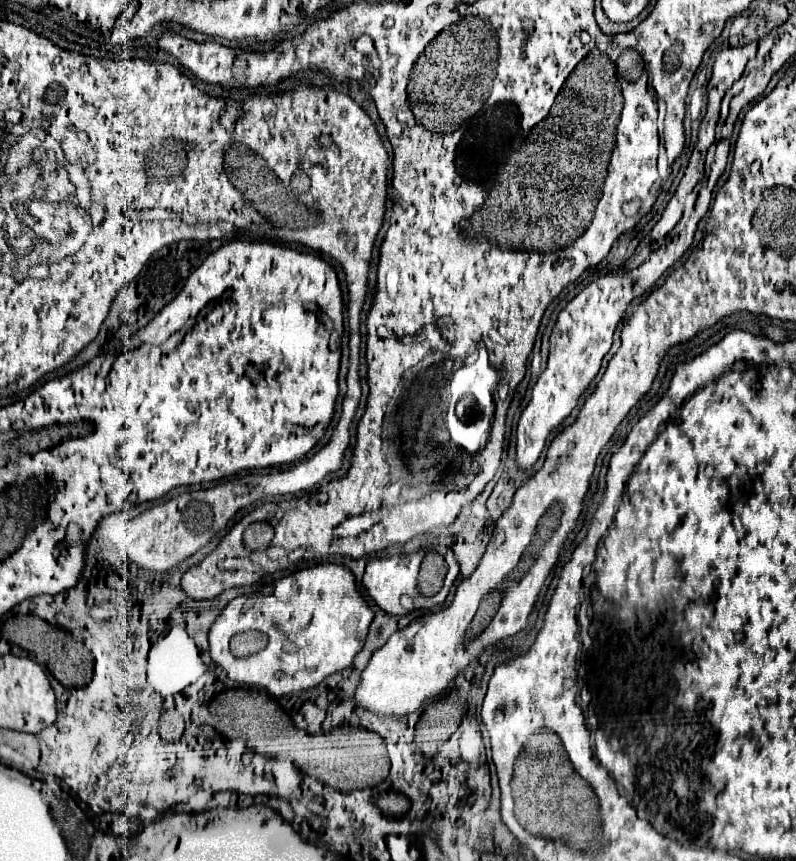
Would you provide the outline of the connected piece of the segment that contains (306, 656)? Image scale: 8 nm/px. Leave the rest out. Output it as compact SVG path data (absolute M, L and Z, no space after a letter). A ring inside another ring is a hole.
M320 564L313 567L275 581L273 593L262 602L252 604L248 596L234 598L216 618L208 634L210 656L230 680L264 686L272 696L280 698L314 688L326 676L342 672L352 664L354 656L362 650L374 612L358 594L356 578L346 566ZM246 630L268 634L270 644L258 654L236 658L230 654L228 642L234 634Z

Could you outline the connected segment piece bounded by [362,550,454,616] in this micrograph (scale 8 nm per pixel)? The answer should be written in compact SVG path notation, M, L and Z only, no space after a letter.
M418 550L414 554L400 554L400 556L390 556L390 558L376 558L372 562L368 562L366 566L366 572L364 572L364 578L362 578L362 584L364 588L368 590L368 594L374 598L374 602L388 614L394 614L394 616L404 616L416 608L424 608L424 610L430 610L432 606L438 606L440 602L444 602L448 590L452 588L454 584L454 578L450 580L448 578L448 588L440 590L436 596L432 598L426 598L418 592L418 586L416 586L416 580L418 580L418 570L420 570L420 562L424 558L424 550Z

